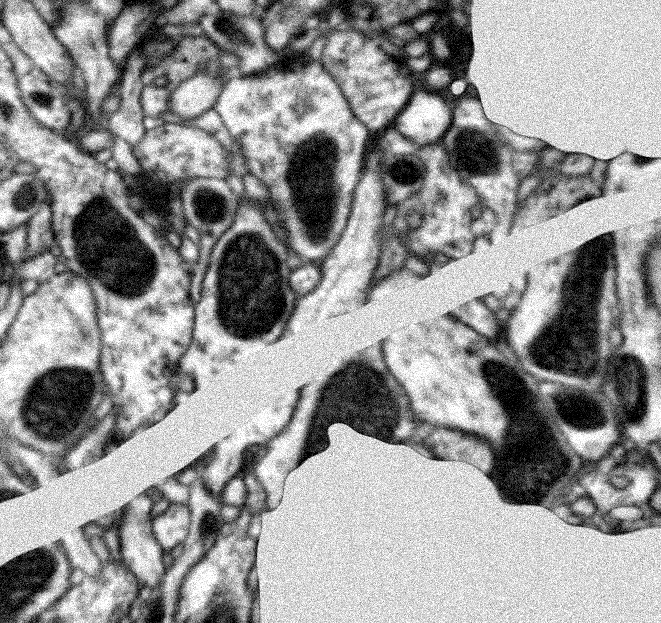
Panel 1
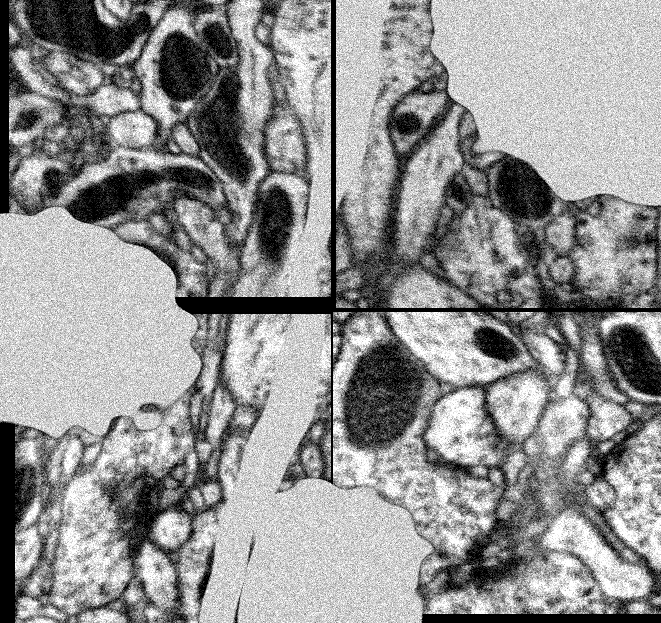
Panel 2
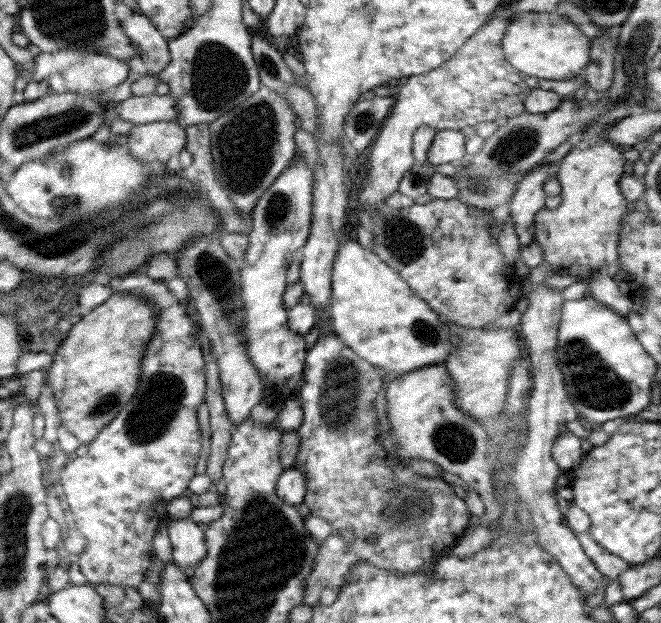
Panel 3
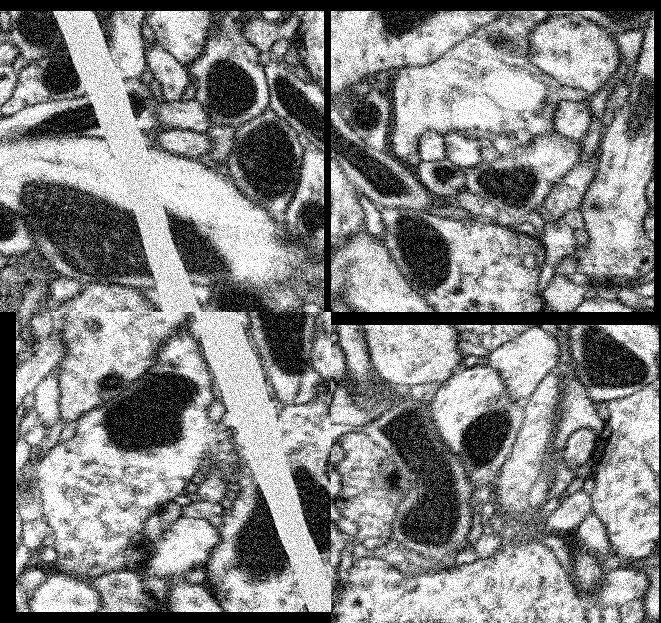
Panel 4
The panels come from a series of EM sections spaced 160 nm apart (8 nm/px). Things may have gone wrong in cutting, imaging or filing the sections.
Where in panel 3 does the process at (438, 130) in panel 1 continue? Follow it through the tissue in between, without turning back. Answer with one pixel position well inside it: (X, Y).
(448, 146)

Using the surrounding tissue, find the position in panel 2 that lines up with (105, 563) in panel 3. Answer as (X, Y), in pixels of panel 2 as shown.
(82, 584)

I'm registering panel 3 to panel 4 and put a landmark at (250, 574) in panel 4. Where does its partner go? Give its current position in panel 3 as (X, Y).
(238, 596)

